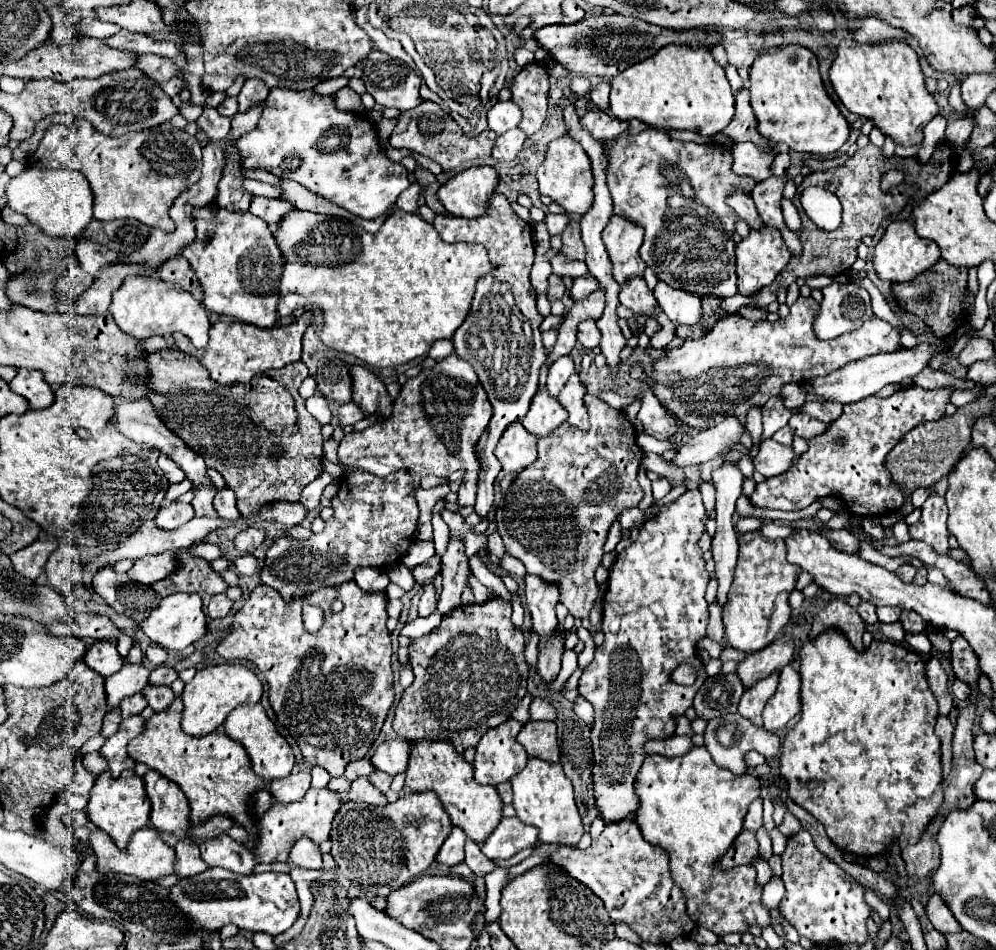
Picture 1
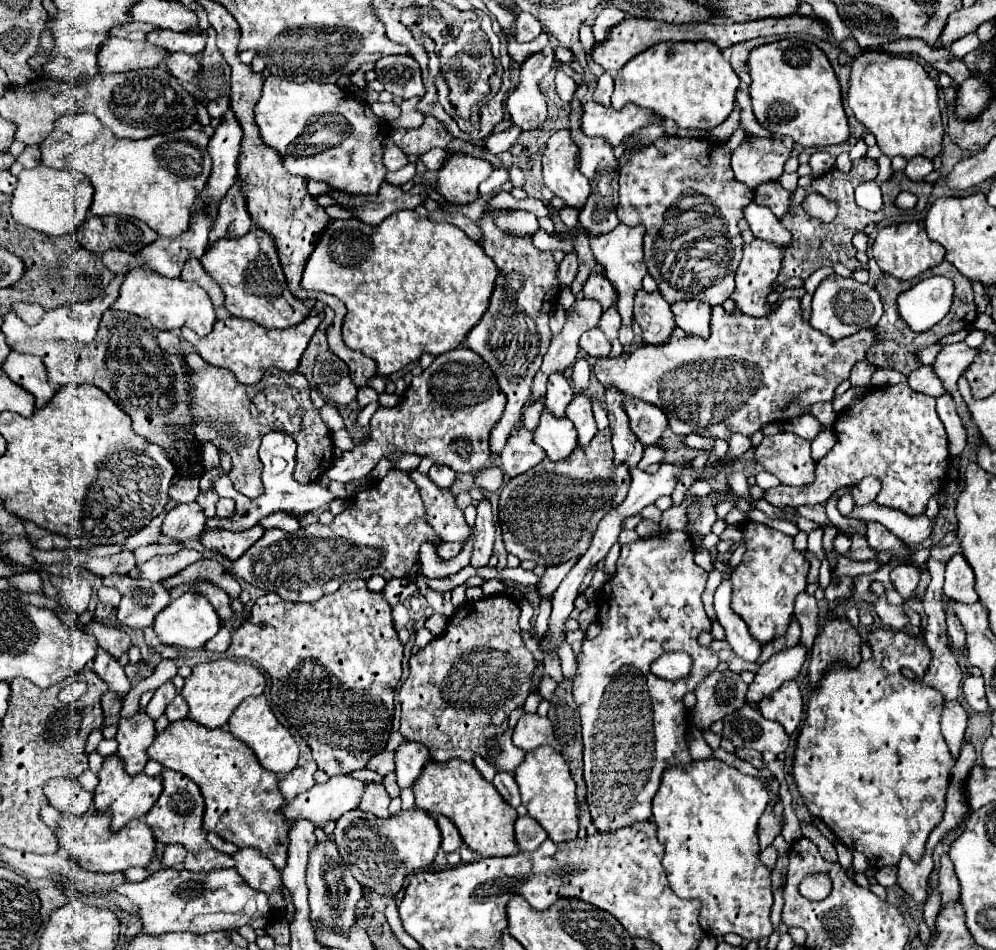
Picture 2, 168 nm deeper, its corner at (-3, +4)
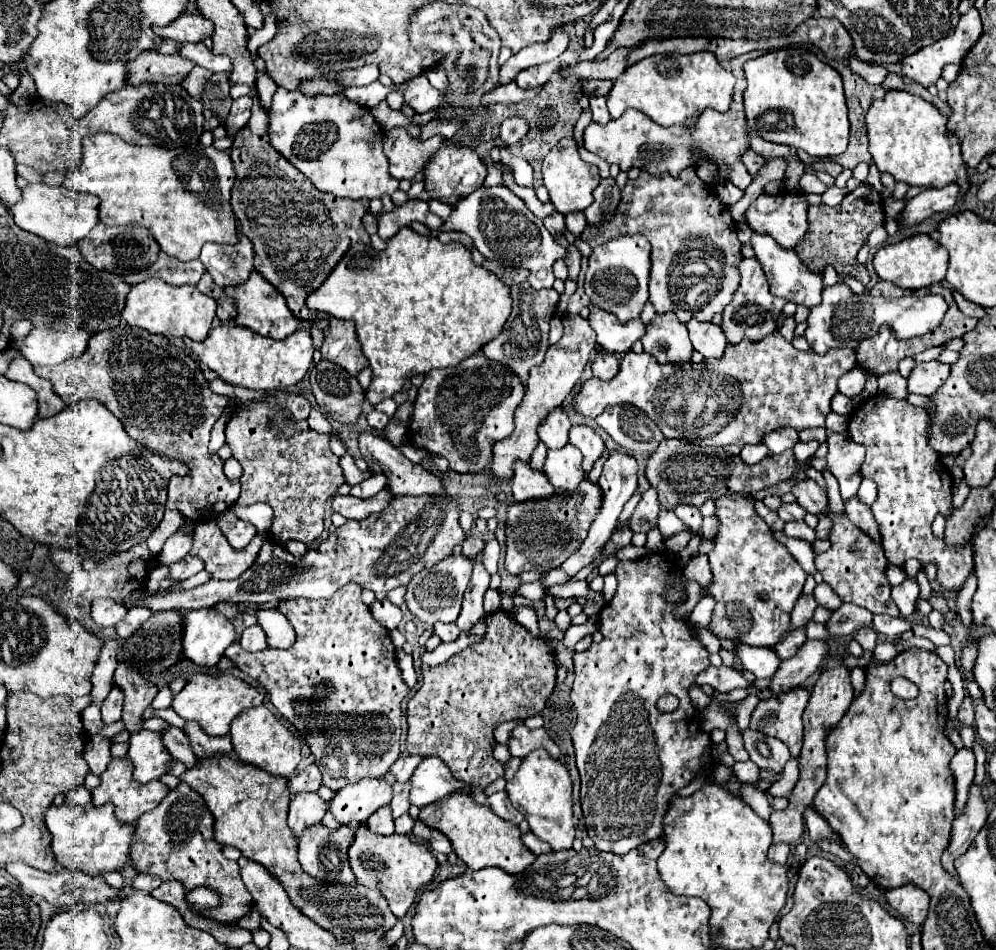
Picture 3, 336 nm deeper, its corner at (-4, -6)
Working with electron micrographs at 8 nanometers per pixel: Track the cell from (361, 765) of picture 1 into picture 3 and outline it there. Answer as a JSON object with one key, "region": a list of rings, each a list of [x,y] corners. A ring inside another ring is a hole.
{"region":[[[409,755],[409,757],[401,757],[401,759],[397,759],[395,763],[393,763],[393,767],[391,767],[391,773],[397,777],[397,781],[409,781],[411,779],[411,775],[413,775],[413,771],[417,769],[417,765],[423,761],[423,757],[419,757],[419,755]]]}

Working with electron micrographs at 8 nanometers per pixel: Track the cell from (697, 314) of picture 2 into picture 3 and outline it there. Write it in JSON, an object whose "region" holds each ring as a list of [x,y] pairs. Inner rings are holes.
{"region":[[[693,317],[687,323],[687,329],[689,329],[689,339],[691,339],[695,351],[699,351],[705,359],[709,359],[709,357],[721,359],[723,357],[727,341],[725,341],[725,335],[719,325],[701,323]]]}

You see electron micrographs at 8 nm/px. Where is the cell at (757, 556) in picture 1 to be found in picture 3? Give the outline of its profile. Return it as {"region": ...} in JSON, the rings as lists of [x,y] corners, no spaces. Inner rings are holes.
{"region":[[[725,495],[717,499],[715,517],[719,519],[719,533],[713,539],[715,547],[707,553],[713,581],[709,587],[701,587],[701,597],[711,595],[715,599],[709,629],[717,639],[775,647],[789,629],[791,611],[801,595],[807,573],[755,513],[755,501],[751,497]],[[759,593],[765,593],[765,599],[759,599]]]}

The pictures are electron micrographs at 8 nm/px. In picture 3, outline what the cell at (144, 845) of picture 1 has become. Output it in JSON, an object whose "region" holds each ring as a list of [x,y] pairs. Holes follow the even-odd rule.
{"region":[[[87,803],[85,807],[79,805],[49,805],[45,809],[45,825],[51,833],[51,851],[55,859],[67,867],[77,869],[87,875],[99,877],[101,871],[117,871],[125,867],[129,859],[129,847],[133,839],[133,825],[121,823],[111,803],[105,803],[103,807],[93,807],[93,803]]]}

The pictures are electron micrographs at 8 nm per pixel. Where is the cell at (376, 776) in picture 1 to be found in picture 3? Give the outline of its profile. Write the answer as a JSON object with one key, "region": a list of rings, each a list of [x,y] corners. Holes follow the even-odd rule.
{"region":[[[405,781],[405,783],[395,783],[393,785],[393,801],[391,801],[391,809],[393,809],[393,817],[401,817],[403,813],[409,811],[411,803],[409,803],[409,789],[411,789],[411,783]]]}

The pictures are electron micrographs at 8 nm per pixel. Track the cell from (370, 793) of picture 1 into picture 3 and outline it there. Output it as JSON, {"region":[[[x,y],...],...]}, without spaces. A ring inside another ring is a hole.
{"region":[[[381,807],[367,819],[367,827],[377,833],[377,835],[391,835],[395,833],[393,827],[393,817],[391,817],[391,807]]]}

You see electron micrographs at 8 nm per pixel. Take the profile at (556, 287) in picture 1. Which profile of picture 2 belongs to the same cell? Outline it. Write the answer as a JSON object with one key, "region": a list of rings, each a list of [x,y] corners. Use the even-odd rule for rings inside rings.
{"region":[[[566,253],[566,257],[562,259],[562,263],[558,265],[558,281],[562,287],[570,287],[570,283],[574,281],[578,271],[578,261],[574,253]]]}

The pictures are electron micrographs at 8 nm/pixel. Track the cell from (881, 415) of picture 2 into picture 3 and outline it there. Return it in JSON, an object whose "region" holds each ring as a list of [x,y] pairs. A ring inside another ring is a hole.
{"region":[[[875,395],[867,399],[857,413],[851,415],[849,421],[849,435],[855,443],[861,443],[867,447],[865,463],[861,467],[861,475],[869,477],[877,483],[877,499],[871,505],[871,511],[875,515],[875,521],[879,525],[879,533],[883,537],[885,557],[891,565],[903,565],[907,559],[917,559],[921,565],[933,563],[937,567],[937,583],[943,591],[957,593],[965,579],[973,573],[973,543],[965,543],[963,547],[947,545],[943,539],[935,537],[931,531],[933,519],[937,513],[943,517],[951,517],[953,505],[951,505],[951,475],[947,475],[945,467],[941,465],[941,459],[931,451],[927,443],[927,413],[923,407],[909,405],[903,399],[893,399],[885,395]]]}

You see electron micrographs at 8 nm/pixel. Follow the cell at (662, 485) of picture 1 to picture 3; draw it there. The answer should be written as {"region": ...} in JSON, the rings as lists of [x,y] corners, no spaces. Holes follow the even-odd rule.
{"region":[[[661,511],[659,513],[659,531],[661,531],[661,537],[663,539],[667,539],[669,535],[673,537],[673,535],[677,535],[677,533],[681,533],[681,531],[687,531],[687,527],[675,517],[675,513],[673,511]]]}

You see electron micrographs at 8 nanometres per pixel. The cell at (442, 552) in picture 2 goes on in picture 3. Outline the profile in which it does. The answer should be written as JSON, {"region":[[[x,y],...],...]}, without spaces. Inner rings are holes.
{"region":[[[467,537],[465,541],[463,541],[463,555],[467,555],[467,557],[475,557],[475,555],[479,555],[481,551],[483,551],[483,547],[485,547],[485,539],[483,537]]]}

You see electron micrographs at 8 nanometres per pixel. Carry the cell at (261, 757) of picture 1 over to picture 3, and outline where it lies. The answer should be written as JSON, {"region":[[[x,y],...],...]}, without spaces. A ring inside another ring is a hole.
{"region":[[[265,705],[241,711],[231,723],[229,737],[233,741],[235,755],[243,763],[259,767],[259,769],[263,769],[271,775],[289,777],[301,761],[301,743],[299,743],[299,739]]]}

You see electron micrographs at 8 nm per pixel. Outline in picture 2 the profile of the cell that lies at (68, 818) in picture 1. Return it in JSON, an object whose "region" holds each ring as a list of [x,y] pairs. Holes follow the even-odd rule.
{"region":[[[54,779],[44,789],[52,807],[68,815],[84,815],[92,807],[92,795],[78,781]]]}

